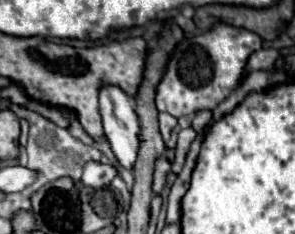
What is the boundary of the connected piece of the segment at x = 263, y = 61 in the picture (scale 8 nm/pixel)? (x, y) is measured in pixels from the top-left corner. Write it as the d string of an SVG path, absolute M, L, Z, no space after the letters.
M261 48L257 52L253 52L245 64L245 74L253 72L253 70L271 70L273 62L277 60L279 52L273 48Z

